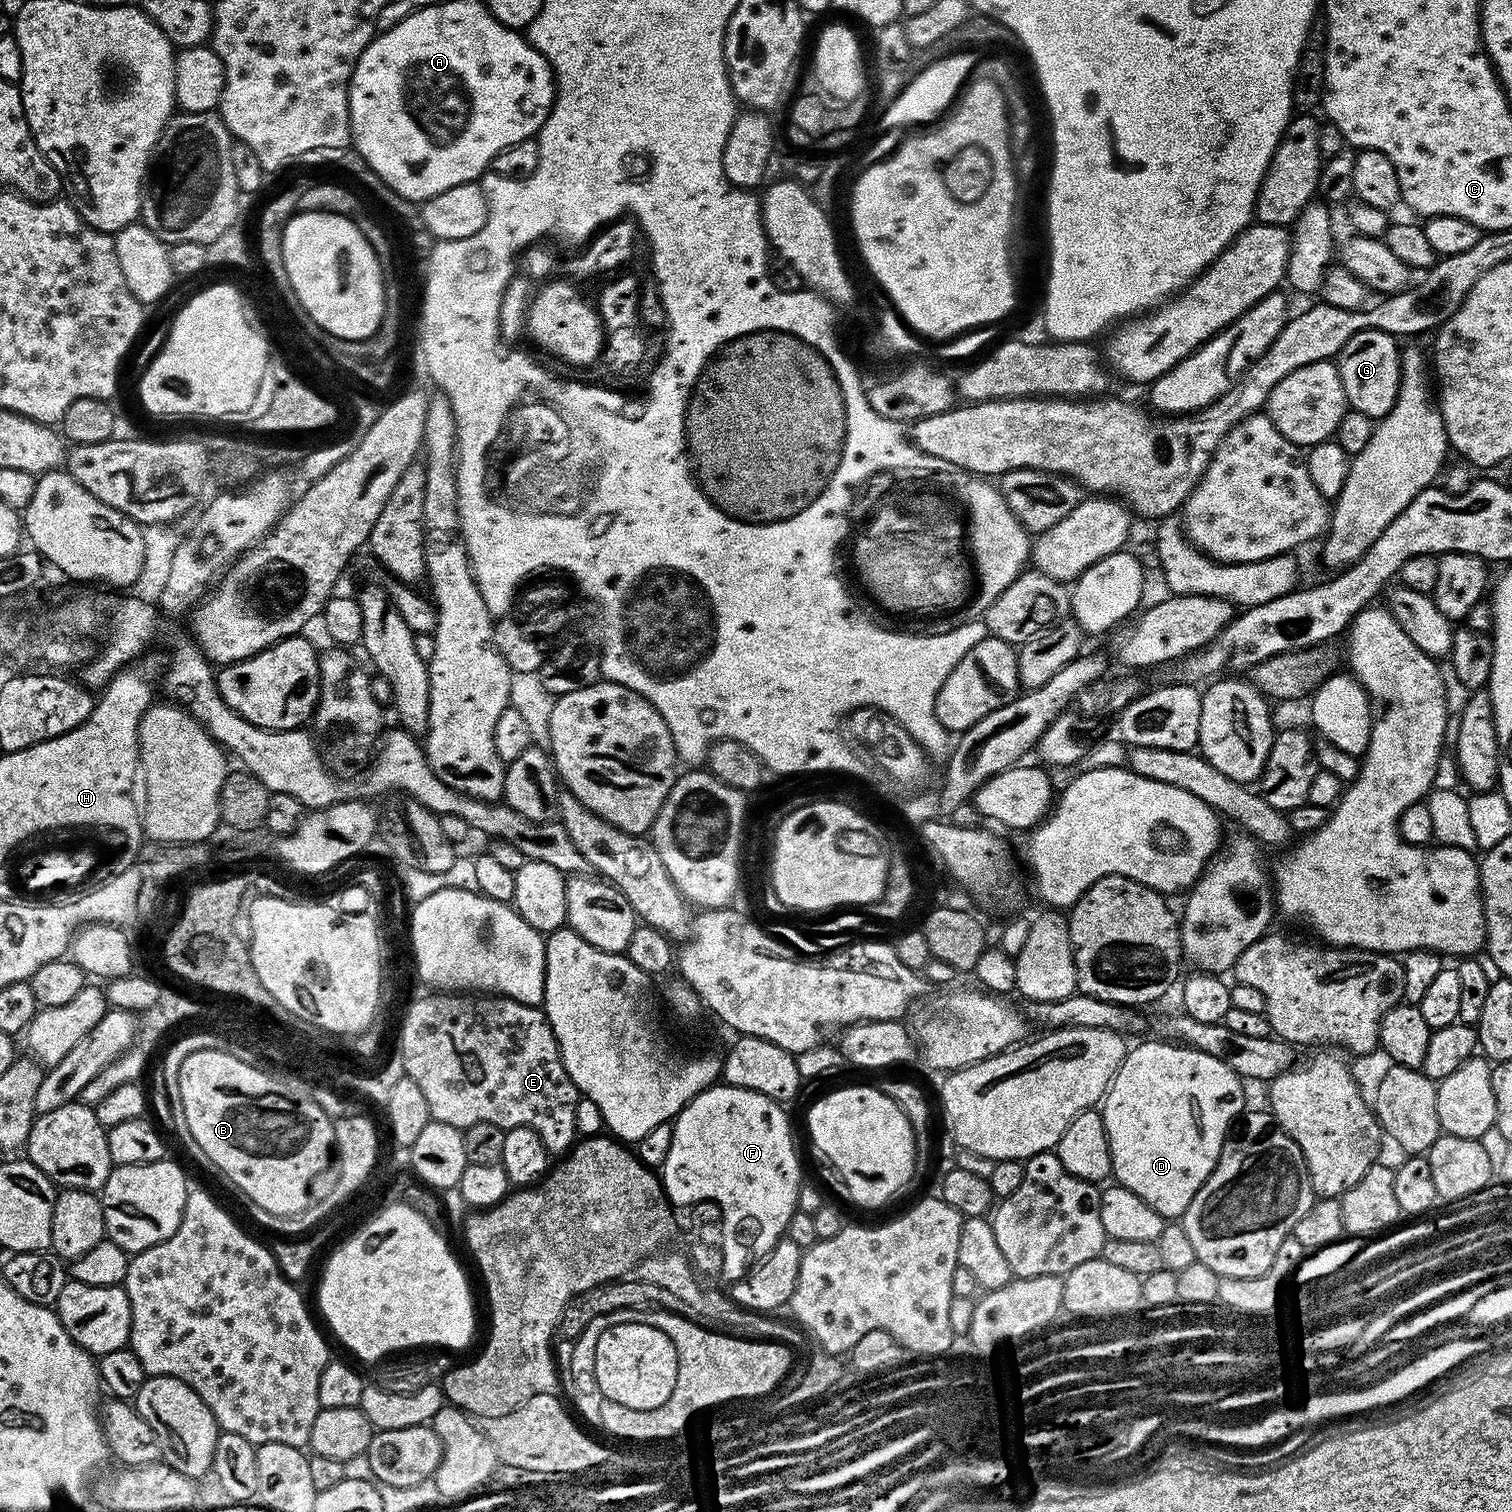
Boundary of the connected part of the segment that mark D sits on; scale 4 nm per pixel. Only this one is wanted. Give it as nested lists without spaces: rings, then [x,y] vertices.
[[[1152,1040],[1149,1044],[1138,1045],[1133,1052],[1131,1049],[1125,1055],[1116,1077],[1104,1093],[1102,1115],[1110,1142],[1115,1183],[1138,1194],[1142,1202],[1154,1206],[1154,1210],[1158,1210],[1158,1214],[1165,1218],[1180,1218],[1206,1178],[1210,1178],[1225,1138],[1235,1124],[1236,1117],[1245,1111],[1246,1084],[1237,1072],[1226,1066],[1226,1062],[1197,1048],[1181,1046],[1176,1042],[1168,1043],[1159,1044]]]

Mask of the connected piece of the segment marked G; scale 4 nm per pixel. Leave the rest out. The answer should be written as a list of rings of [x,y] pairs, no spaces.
[[[1377,328],[1352,332],[1345,339],[1335,365],[1351,411],[1366,414],[1373,422],[1379,422],[1390,414],[1399,394],[1401,349],[1397,337]]]

